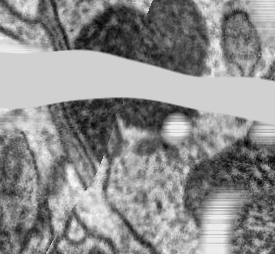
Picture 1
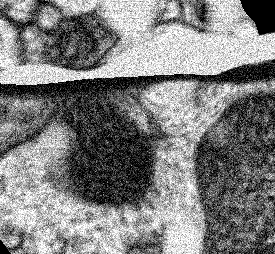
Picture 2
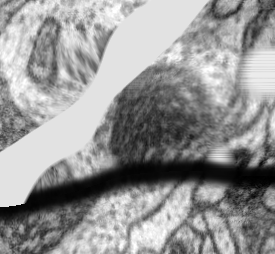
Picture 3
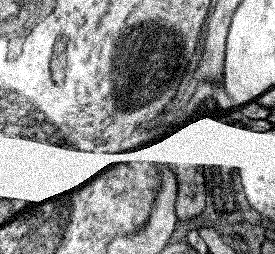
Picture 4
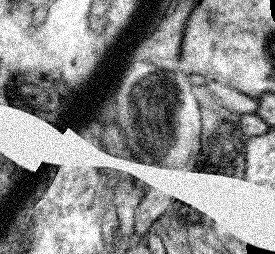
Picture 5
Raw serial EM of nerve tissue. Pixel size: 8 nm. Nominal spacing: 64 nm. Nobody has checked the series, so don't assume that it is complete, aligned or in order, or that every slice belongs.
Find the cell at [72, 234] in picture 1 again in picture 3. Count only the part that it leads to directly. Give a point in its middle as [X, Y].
[196, 223]

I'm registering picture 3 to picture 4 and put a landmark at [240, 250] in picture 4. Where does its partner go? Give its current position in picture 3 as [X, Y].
[236, 241]

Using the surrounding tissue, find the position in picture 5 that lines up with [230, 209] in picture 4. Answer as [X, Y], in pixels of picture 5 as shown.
[194, 222]

